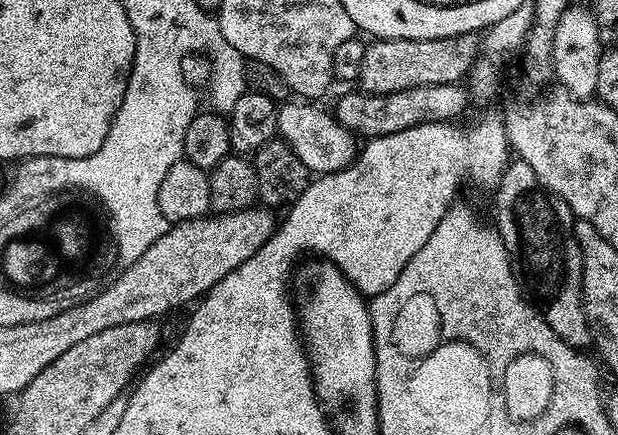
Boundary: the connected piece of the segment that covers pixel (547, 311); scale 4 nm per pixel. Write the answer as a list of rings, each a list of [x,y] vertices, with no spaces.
[[[519,159],[510,160],[506,165],[500,181],[495,186],[497,192],[497,234],[503,239],[507,247],[507,255],[511,259],[513,273],[517,277],[522,290],[538,313],[572,349],[581,351],[590,344],[591,334],[589,324],[585,318],[585,308],[581,302],[581,280],[583,279],[583,255],[579,243],[573,234],[573,212],[563,203],[563,199],[550,195],[539,183],[535,171],[527,167]]]

